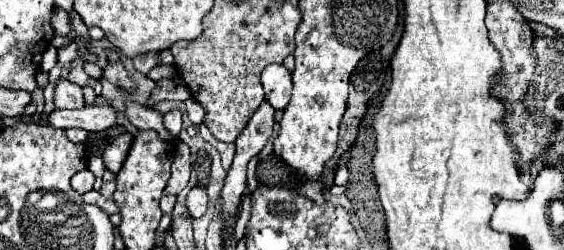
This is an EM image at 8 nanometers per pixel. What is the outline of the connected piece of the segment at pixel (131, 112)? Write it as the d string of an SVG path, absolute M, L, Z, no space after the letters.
M138 103L128 105L124 111L126 111L126 117L128 117L140 131L144 131L144 129L154 129L164 141L178 143L178 139L172 137L172 135L168 133L168 129L164 127L164 123L162 123L162 113L160 113L160 111L150 109L150 107L142 107L142 105L138 105Z

